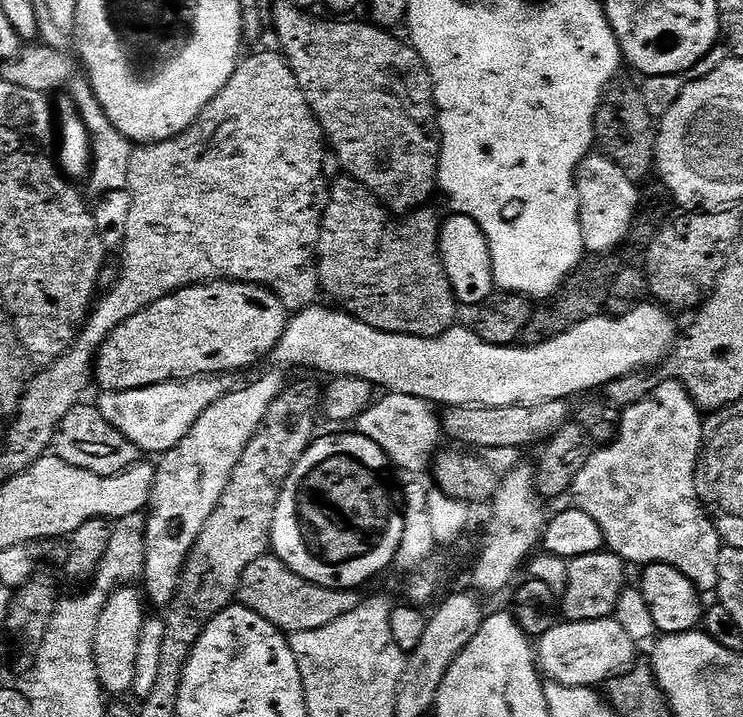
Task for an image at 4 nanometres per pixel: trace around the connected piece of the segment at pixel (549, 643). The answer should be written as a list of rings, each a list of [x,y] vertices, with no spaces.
[[[615,618],[606,620],[591,620],[590,622],[558,622],[554,627],[546,633],[546,635],[539,637],[538,640],[538,667],[549,681],[566,685],[566,687],[584,687],[590,688],[593,686],[603,685],[605,682],[612,679],[614,676],[619,676],[621,672],[627,672],[629,668],[637,663],[636,648],[638,648],[637,641],[630,638],[630,634],[626,634],[626,630],[622,630],[622,626],[618,626]]]

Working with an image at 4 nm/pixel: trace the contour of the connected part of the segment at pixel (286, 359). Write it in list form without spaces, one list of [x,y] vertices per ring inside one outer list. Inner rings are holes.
[[[656,302],[638,303],[621,316],[595,316],[566,330],[566,334],[549,336],[541,344],[531,346],[491,344],[468,326],[451,328],[446,334],[434,338],[390,334],[362,322],[357,316],[349,316],[343,310],[320,307],[301,308],[289,319],[278,346],[272,351],[270,360],[271,363],[276,363],[273,365],[283,366],[285,369],[317,368],[320,372],[329,372],[329,377],[332,378],[362,378],[373,386],[381,384],[389,393],[397,392],[422,398],[433,406],[518,406],[541,404],[547,400],[568,400],[579,392],[590,391],[591,388],[603,389],[611,380],[630,376],[641,370],[652,370],[648,368],[655,364],[656,367],[663,365],[678,339],[676,320],[672,317],[675,315]]]

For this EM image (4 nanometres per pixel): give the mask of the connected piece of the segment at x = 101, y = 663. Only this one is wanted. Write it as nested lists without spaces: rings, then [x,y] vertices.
[[[125,586],[119,588],[116,593],[108,599],[102,610],[102,618],[98,618],[98,630],[94,634],[94,658],[100,684],[104,687],[105,693],[112,692],[131,693],[134,686],[134,666],[138,663],[138,638],[146,619],[146,600],[141,589],[136,586]]]

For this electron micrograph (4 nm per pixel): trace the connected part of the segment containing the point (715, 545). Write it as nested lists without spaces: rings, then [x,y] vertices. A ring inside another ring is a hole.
[[[671,378],[665,381],[665,384],[657,383],[642,402],[623,409],[615,440],[593,451],[590,462],[582,466],[582,474],[578,474],[572,492],[578,508],[601,527],[607,551],[622,557],[629,565],[674,566],[686,574],[701,593],[712,594],[718,582],[722,541],[715,519],[711,515],[708,517],[700,501],[700,488],[696,485],[706,447],[706,428],[704,432],[704,424],[700,421],[701,409],[696,407],[684,385]]]

